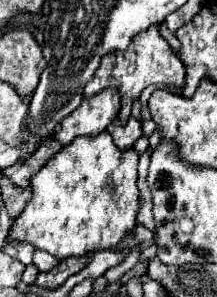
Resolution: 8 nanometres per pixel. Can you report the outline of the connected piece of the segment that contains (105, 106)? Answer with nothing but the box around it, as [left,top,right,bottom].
[56,89,120,145]

